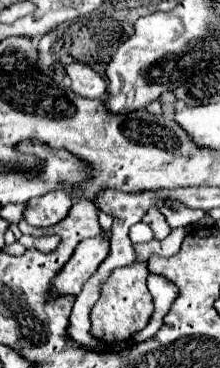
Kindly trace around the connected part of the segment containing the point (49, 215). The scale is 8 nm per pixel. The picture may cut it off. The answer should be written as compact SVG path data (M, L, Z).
M54 191L26 201L24 221L36 227L48 227L62 221L72 207L72 197L66 191Z

